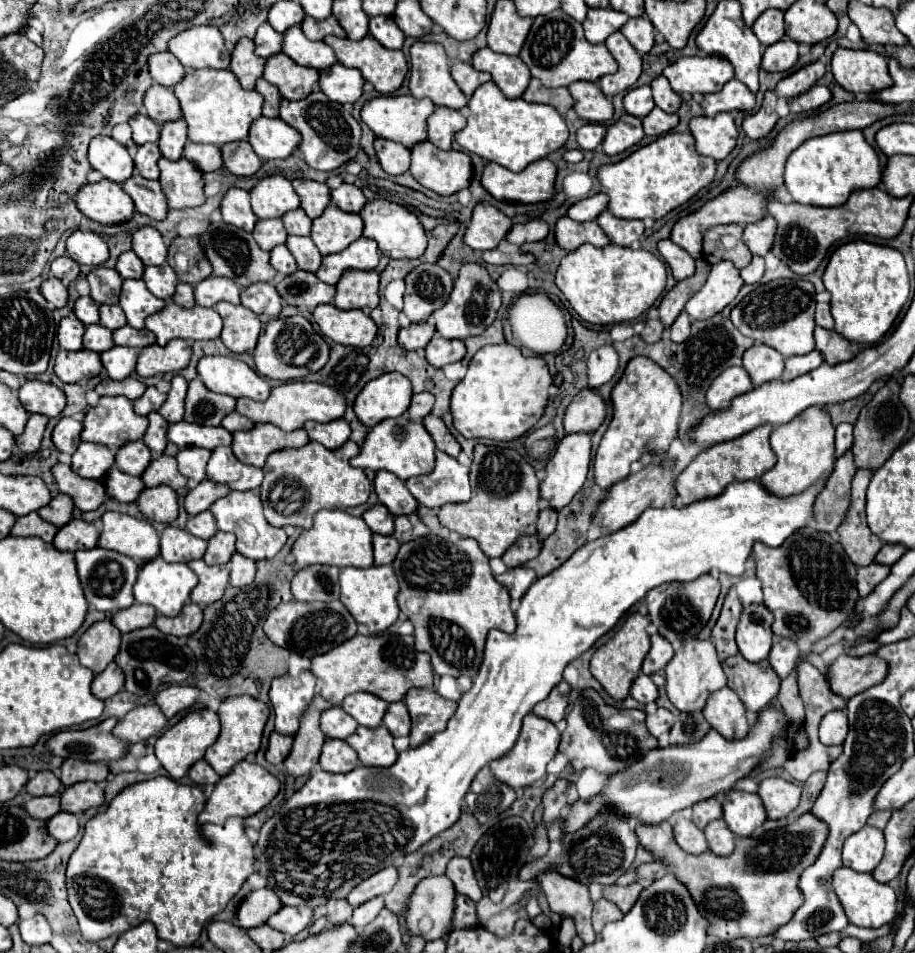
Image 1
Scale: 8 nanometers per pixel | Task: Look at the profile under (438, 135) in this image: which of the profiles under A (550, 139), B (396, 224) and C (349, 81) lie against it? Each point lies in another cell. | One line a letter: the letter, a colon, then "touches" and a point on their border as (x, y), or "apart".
A: touches (460, 130)
B: apart
C: apart

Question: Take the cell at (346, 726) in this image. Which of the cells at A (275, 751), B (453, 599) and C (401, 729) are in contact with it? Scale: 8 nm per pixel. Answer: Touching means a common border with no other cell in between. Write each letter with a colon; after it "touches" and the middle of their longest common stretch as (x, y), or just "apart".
A: apart
B: apart
C: apart

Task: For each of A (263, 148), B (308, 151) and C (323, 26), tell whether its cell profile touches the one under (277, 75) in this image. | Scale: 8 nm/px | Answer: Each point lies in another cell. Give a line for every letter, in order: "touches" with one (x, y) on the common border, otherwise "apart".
A: apart
B: touches (300, 98)
C: apart

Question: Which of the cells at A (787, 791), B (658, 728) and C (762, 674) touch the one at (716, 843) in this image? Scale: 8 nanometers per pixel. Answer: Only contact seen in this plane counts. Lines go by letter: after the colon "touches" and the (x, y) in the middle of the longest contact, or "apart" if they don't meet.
A: apart
B: apart
C: apart

